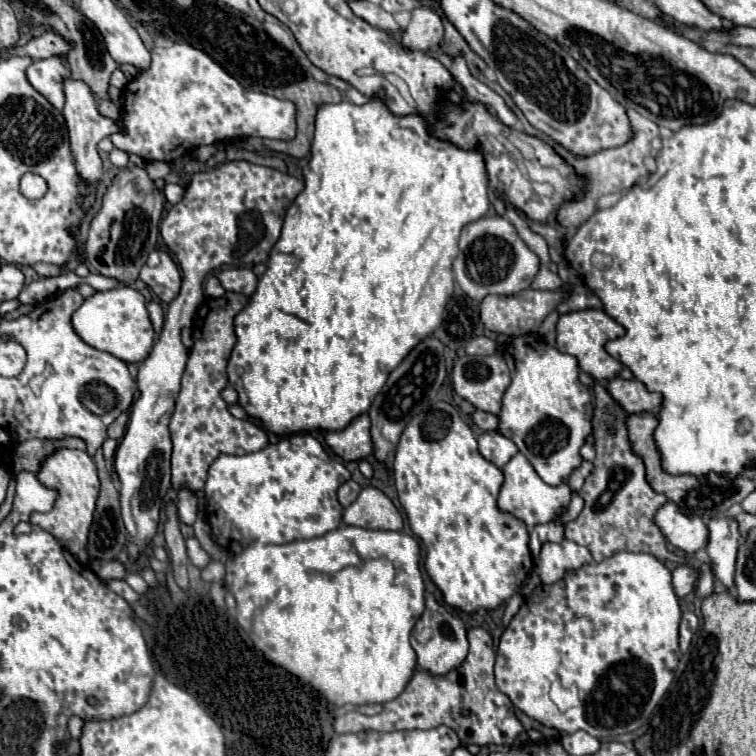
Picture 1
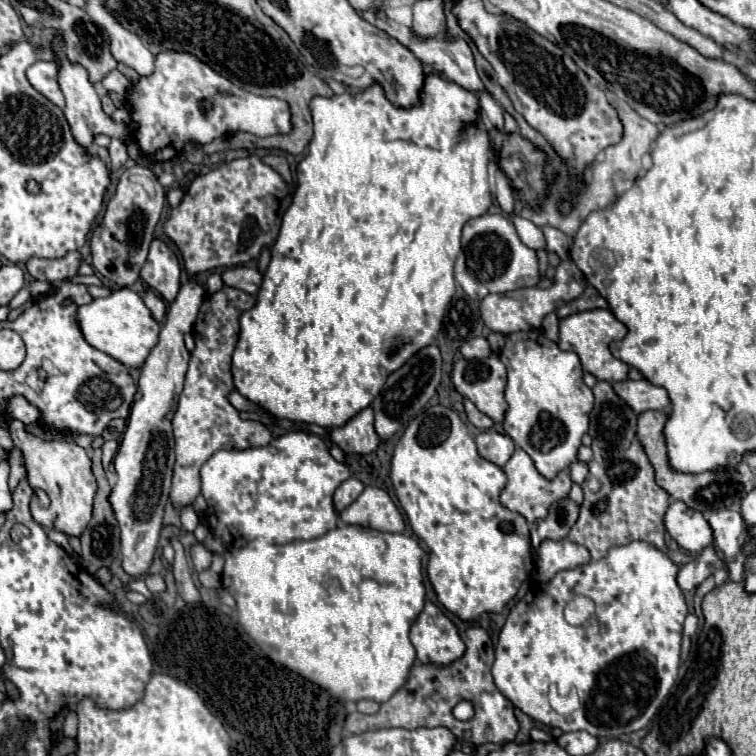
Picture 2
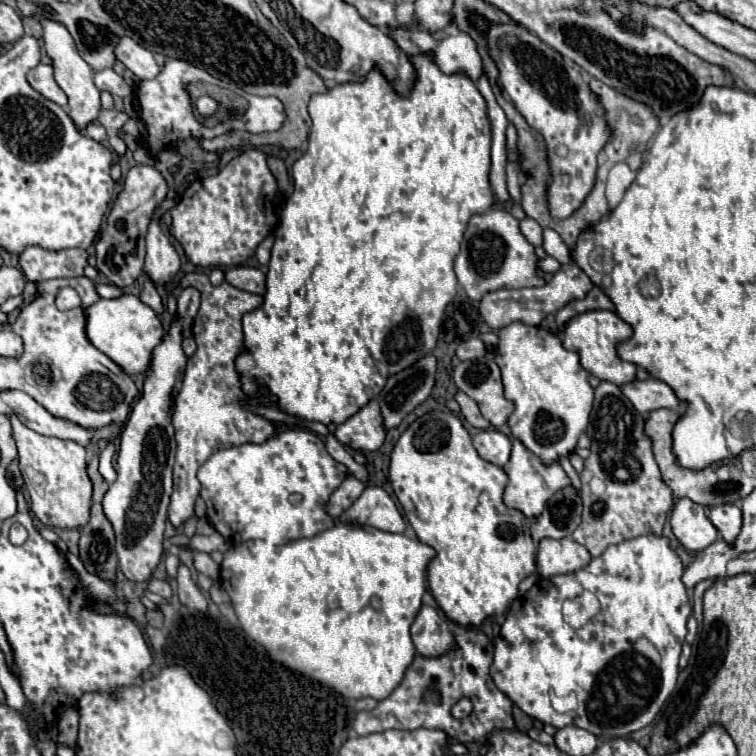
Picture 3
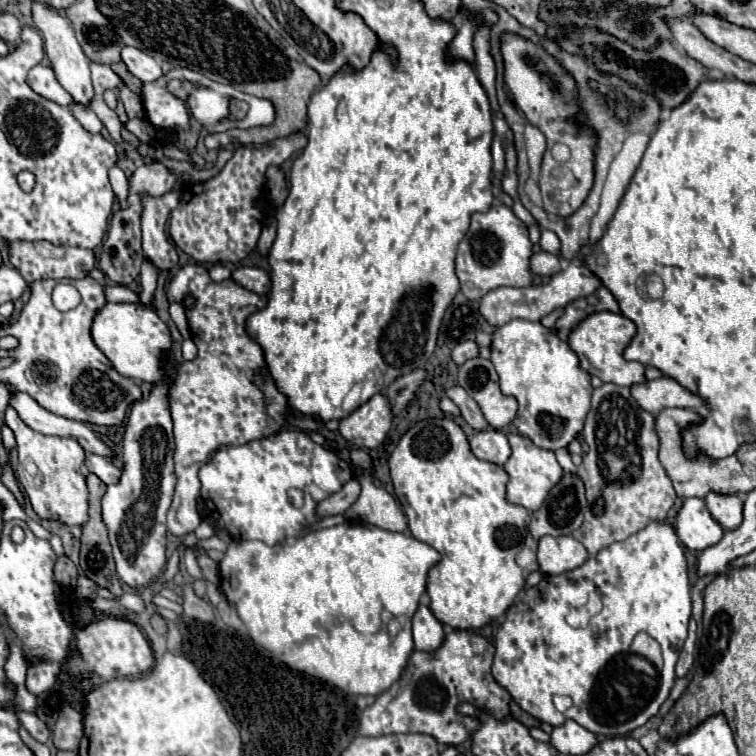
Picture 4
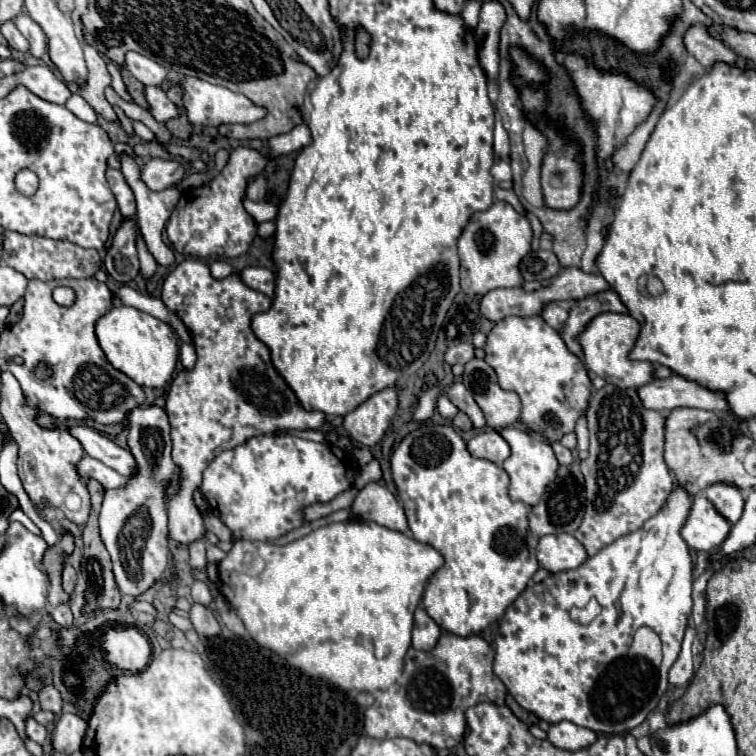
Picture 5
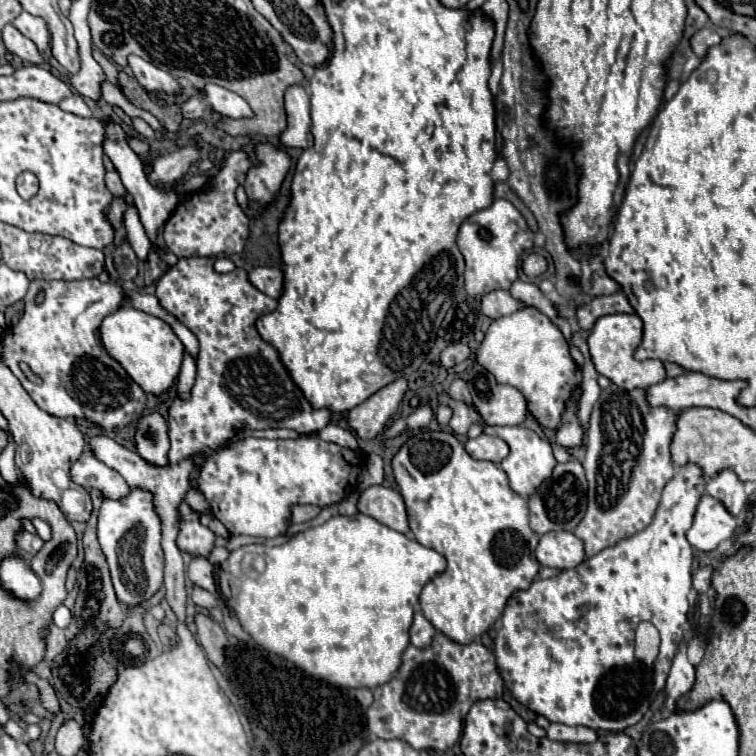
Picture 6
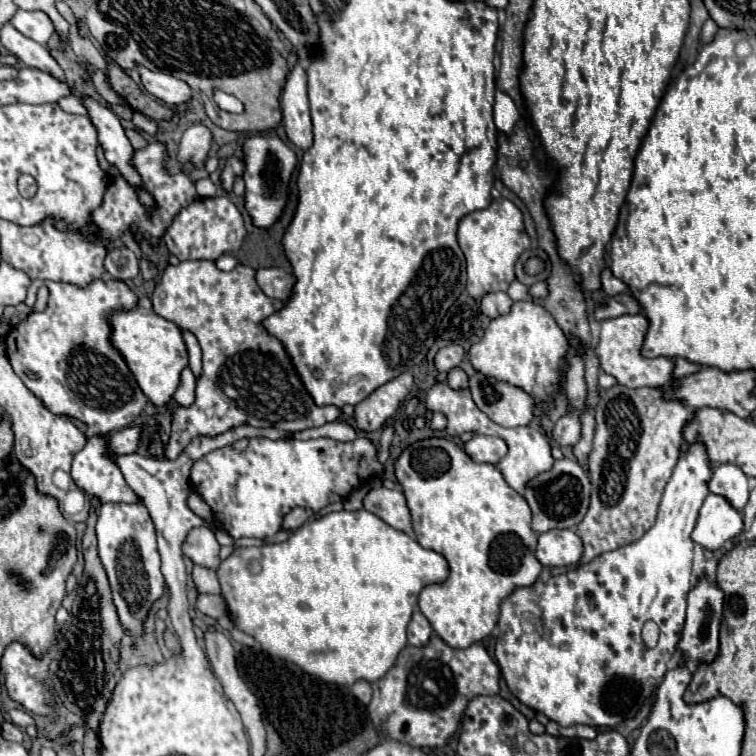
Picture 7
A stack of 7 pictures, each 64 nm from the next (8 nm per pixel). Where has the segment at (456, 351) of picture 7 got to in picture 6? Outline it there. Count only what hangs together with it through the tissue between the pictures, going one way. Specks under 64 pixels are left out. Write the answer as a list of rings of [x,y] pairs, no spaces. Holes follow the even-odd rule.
[[[450,344],[450,346],[446,346],[446,348],[442,350],[442,354],[440,354],[440,364],[448,370],[448,368],[452,368],[452,366],[456,366],[456,364],[468,360],[468,358],[470,358],[470,348],[468,348],[468,344]]]

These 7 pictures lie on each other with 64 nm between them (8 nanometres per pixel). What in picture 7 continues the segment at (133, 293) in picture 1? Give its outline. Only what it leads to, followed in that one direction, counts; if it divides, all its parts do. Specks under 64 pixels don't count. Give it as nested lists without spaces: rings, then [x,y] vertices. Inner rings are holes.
[[[124,310],[112,316],[112,344],[124,354],[146,398],[156,406],[166,406],[180,386],[180,372],[188,366],[188,352],[180,326],[160,318],[152,310]]]

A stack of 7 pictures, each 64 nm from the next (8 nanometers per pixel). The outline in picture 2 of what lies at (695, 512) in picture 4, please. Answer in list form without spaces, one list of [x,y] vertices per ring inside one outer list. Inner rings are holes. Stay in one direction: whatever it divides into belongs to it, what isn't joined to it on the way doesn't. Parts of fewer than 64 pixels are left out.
[[[680,500],[670,504],[670,508],[664,516],[664,524],[666,524],[666,530],[670,532],[670,536],[684,550],[688,550],[692,554],[702,552],[714,540],[714,532],[710,528],[710,524],[706,522],[706,518],[698,510],[688,508]]]

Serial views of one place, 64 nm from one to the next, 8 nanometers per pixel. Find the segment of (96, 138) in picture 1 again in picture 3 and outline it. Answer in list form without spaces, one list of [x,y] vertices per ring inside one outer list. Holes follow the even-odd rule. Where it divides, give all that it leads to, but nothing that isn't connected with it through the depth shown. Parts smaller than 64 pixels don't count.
[[[40,18],[40,24],[44,28],[44,48],[48,58],[52,60],[52,68],[54,68],[54,78],[58,82],[58,86],[66,92],[68,96],[68,106],[70,106],[70,118],[76,122],[76,126],[80,126],[80,130],[86,128],[86,124],[90,120],[98,118],[98,110],[100,110],[100,92],[96,90],[94,82],[92,82],[92,68],[82,60],[82,56],[76,50],[76,44],[68,32],[68,28],[62,22],[56,20],[48,20],[48,18]]]

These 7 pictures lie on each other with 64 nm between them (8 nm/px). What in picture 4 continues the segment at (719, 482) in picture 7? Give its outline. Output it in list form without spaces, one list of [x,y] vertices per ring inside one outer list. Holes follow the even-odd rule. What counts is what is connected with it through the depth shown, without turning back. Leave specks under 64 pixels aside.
[[[708,492],[704,496],[704,502],[712,516],[726,528],[732,530],[742,522],[742,500],[736,494],[720,494],[720,492]]]

